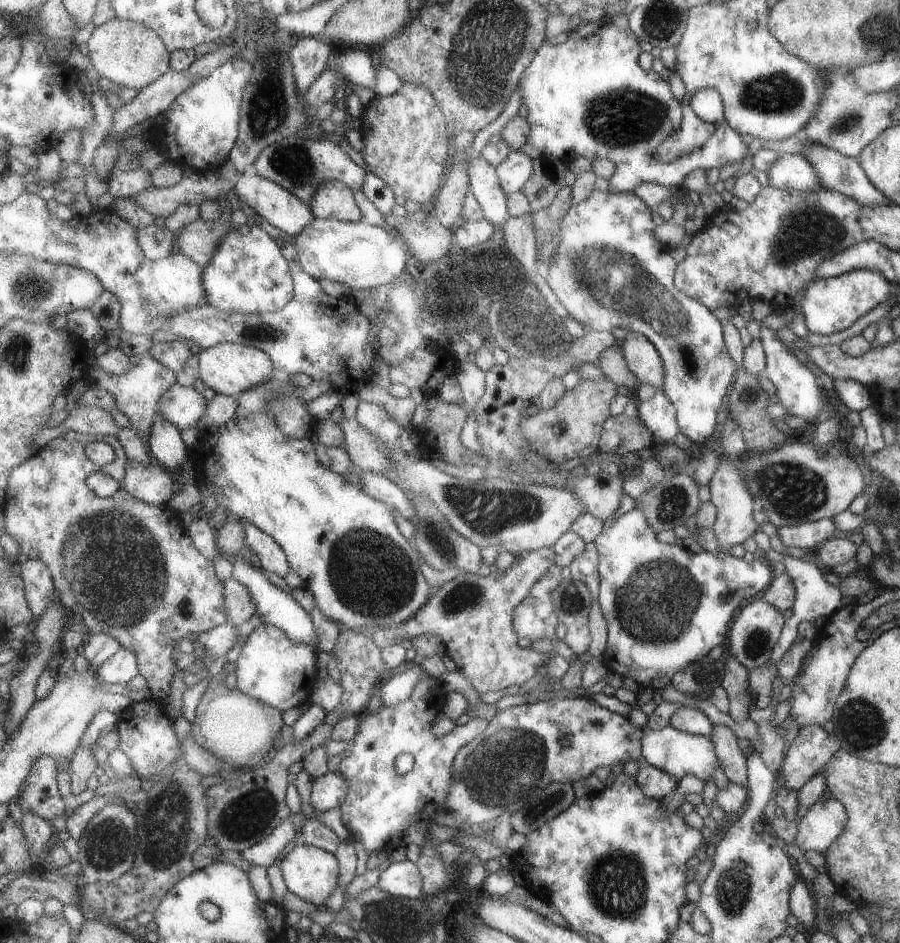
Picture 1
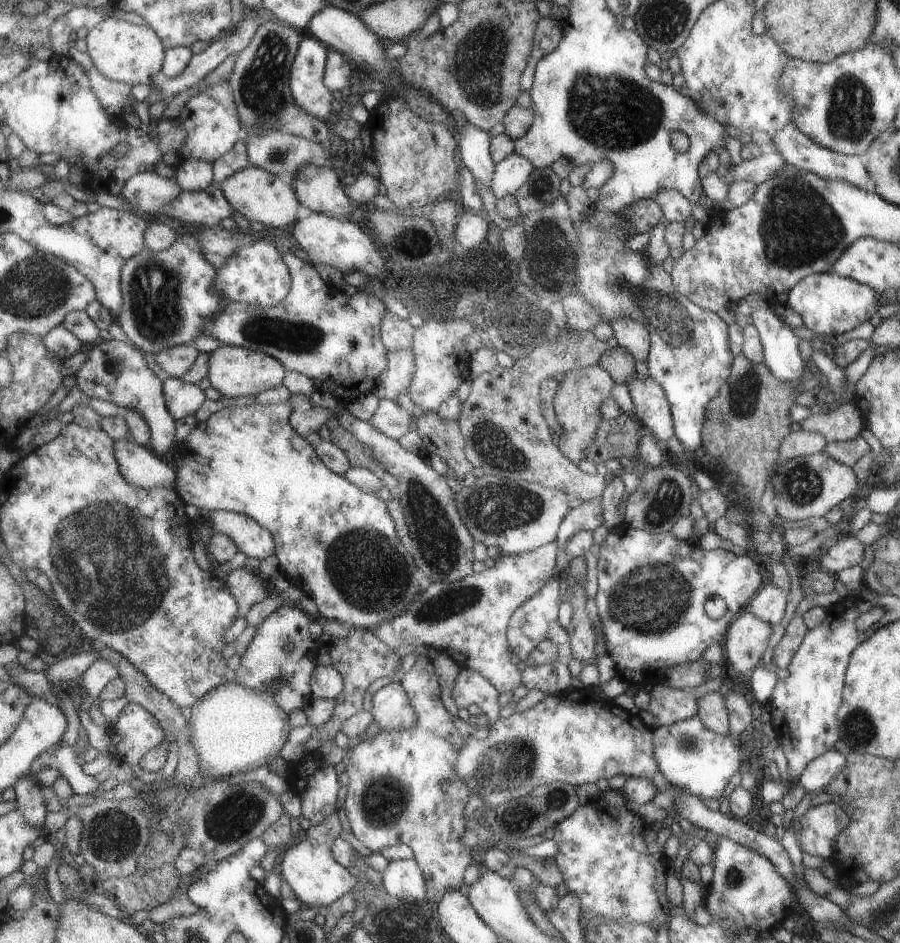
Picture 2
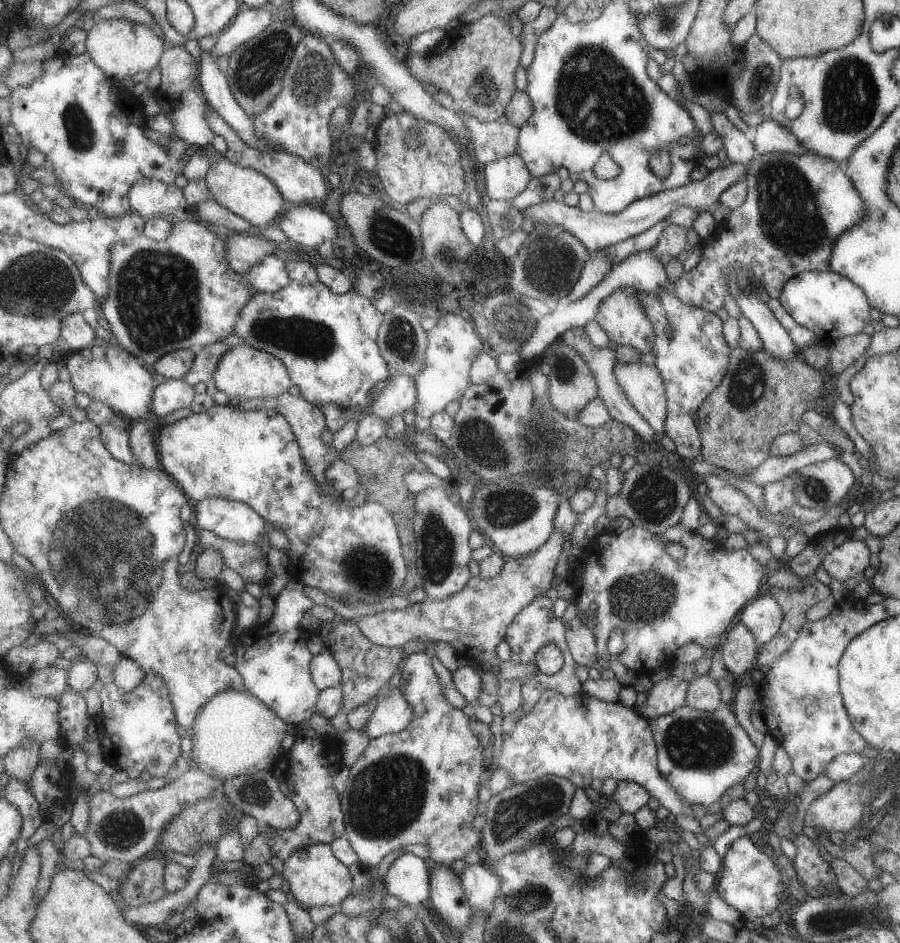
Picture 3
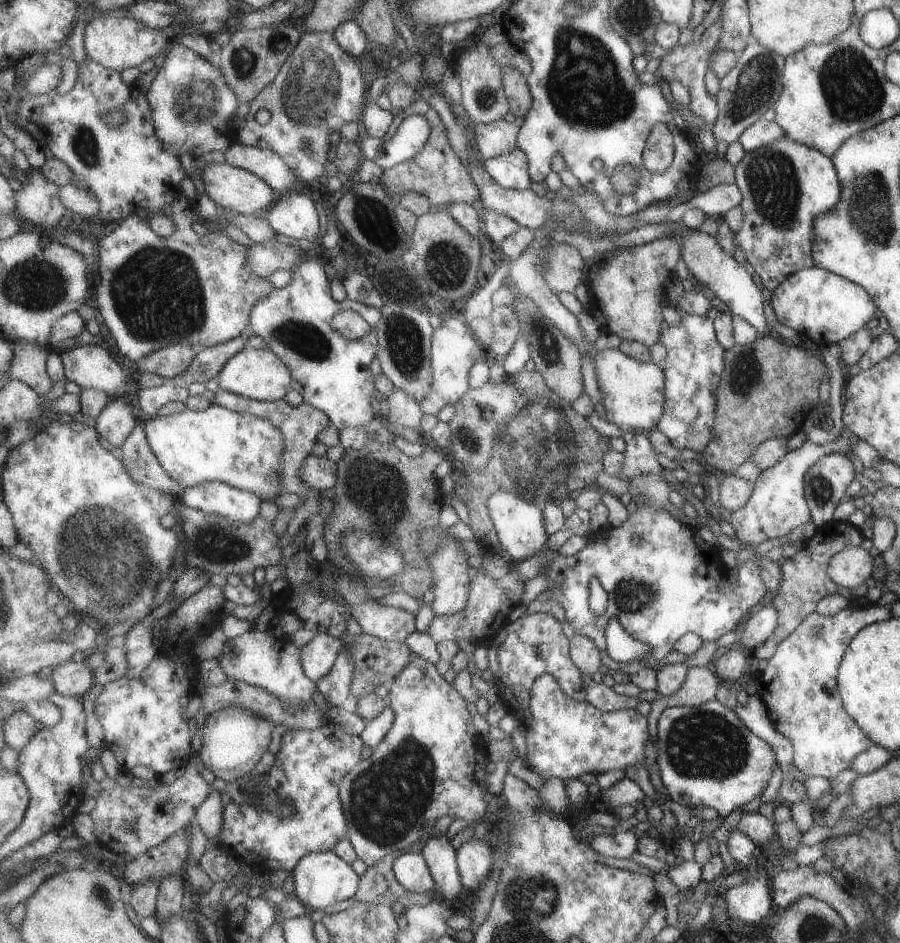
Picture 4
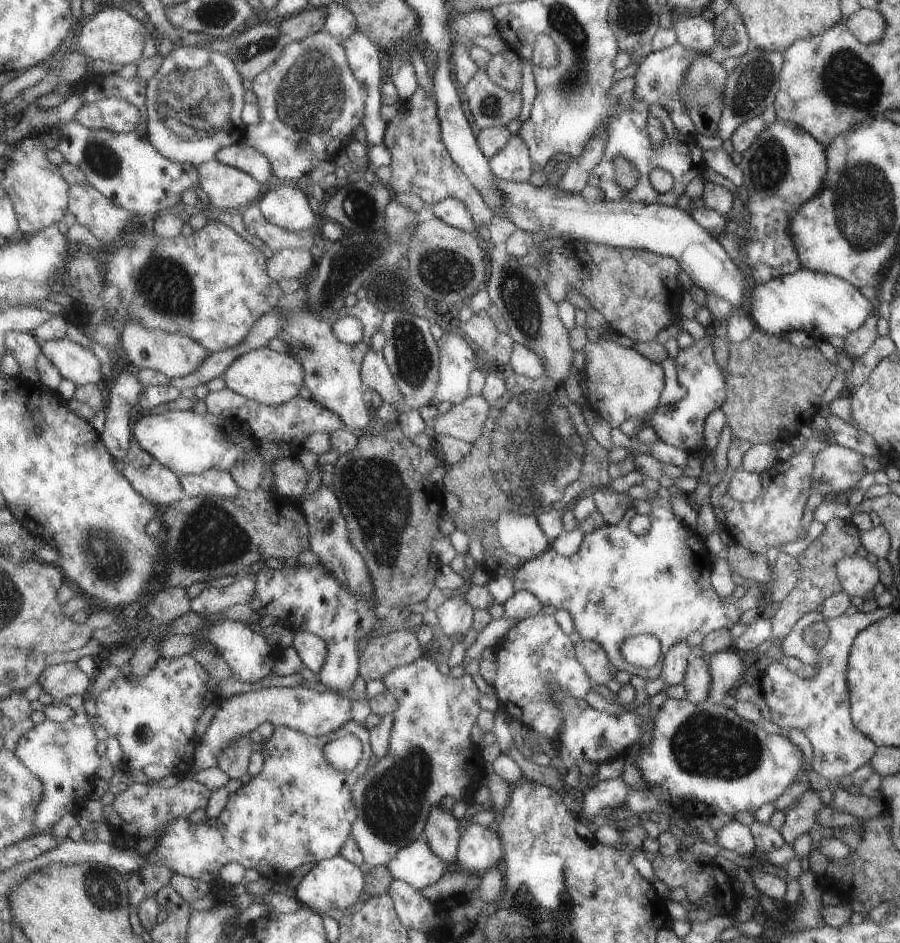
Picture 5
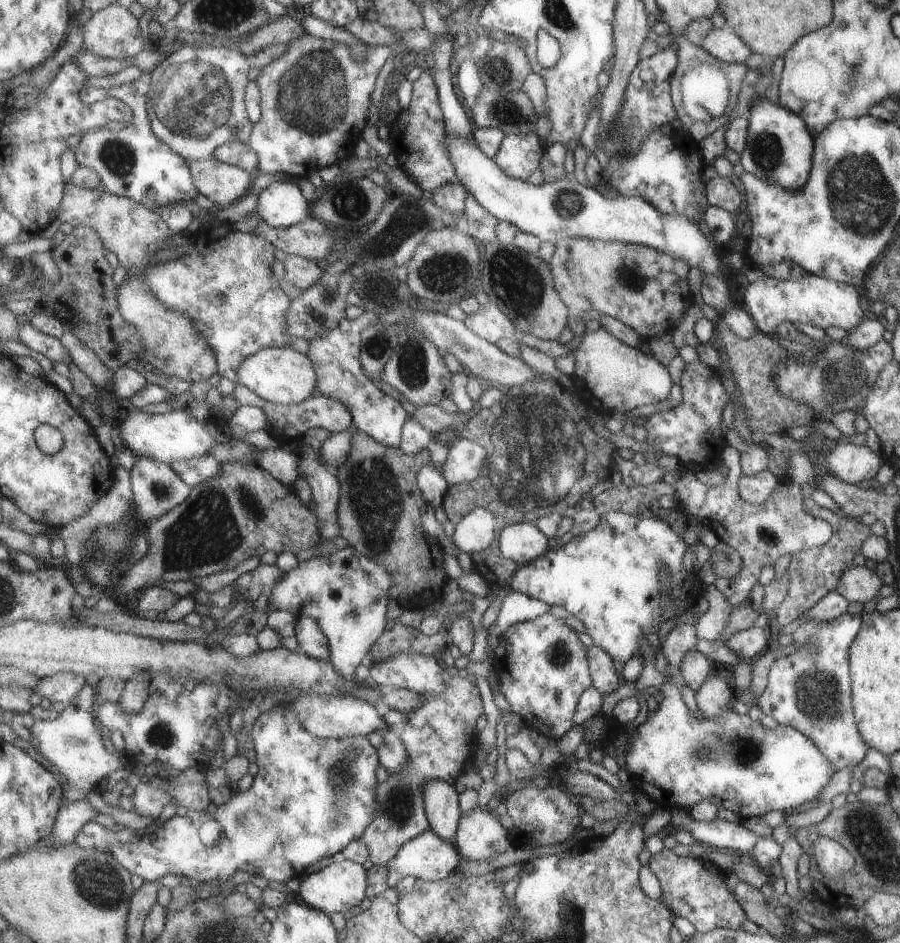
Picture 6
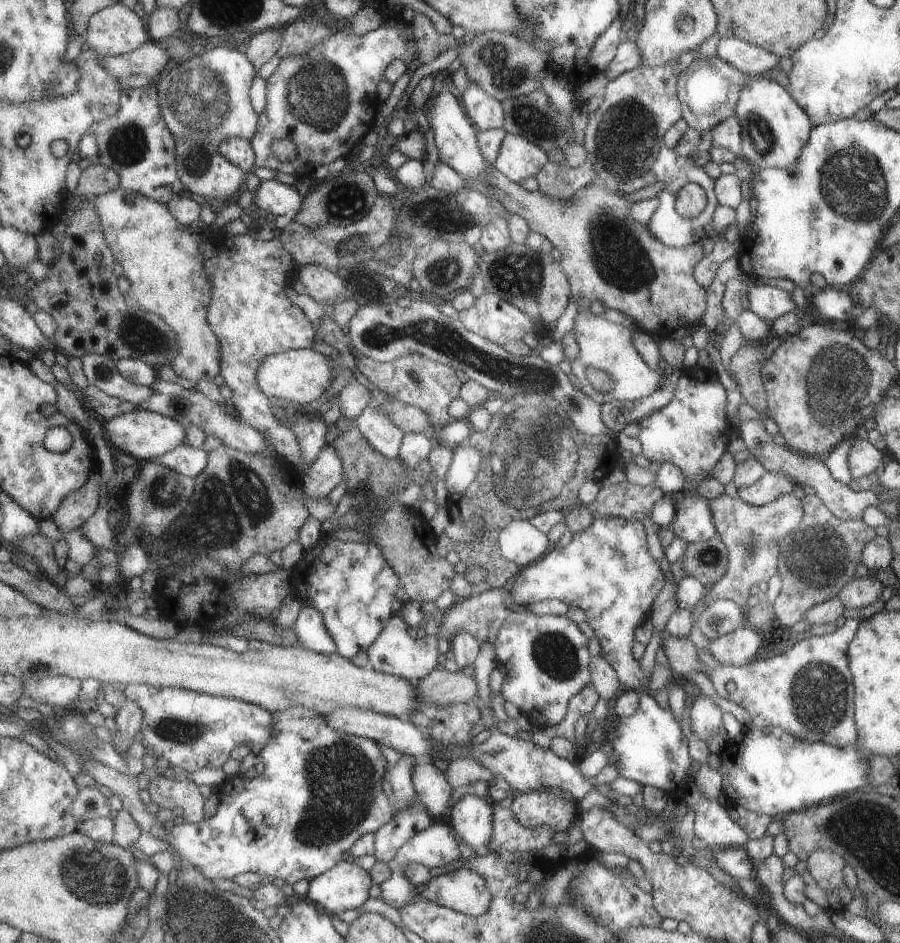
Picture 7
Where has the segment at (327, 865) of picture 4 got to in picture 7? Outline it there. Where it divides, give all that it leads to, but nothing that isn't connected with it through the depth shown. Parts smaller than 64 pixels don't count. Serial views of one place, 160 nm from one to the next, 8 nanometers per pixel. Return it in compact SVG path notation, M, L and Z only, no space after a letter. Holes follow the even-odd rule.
M343 860L310 882L307 899L335 916L365 904L373 884L367 870Z

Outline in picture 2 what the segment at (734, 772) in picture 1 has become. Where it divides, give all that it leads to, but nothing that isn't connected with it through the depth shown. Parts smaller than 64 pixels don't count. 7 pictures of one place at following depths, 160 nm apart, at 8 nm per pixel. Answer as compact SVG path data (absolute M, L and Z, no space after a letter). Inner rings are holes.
M721 690L707 693L698 700L698 715L716 733L726 735L729 732L729 709Z

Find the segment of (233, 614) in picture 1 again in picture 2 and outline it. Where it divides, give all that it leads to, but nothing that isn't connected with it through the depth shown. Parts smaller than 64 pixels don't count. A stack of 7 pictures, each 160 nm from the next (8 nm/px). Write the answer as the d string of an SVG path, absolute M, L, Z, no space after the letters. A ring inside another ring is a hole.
M244 566L237 567L225 581L239 602L239 616L245 616L253 604L267 598L264 576L258 571L250 571Z

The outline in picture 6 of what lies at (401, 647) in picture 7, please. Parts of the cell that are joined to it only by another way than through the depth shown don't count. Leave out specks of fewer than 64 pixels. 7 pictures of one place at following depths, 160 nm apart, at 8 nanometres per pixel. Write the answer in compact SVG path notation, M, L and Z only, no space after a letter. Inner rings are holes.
M401 652L389 660L377 662L370 682L382 691L407 689L423 696L423 706L407 714L399 727L403 746L409 752L409 764L403 772L388 773L389 780L377 784L377 816L361 836L374 865L388 865L403 846L420 837L430 824L426 814L424 790L429 782L455 784L456 779L470 768L479 748L477 720L483 714L483 700L478 685L461 674L446 669L432 656Z

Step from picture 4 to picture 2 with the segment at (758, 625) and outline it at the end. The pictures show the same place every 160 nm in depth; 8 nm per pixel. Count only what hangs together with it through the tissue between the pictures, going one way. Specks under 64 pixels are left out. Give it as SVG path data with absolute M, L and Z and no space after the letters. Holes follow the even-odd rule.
M766 585L746 606L747 612L757 615L761 620L777 626L785 612L786 592L775 585Z

